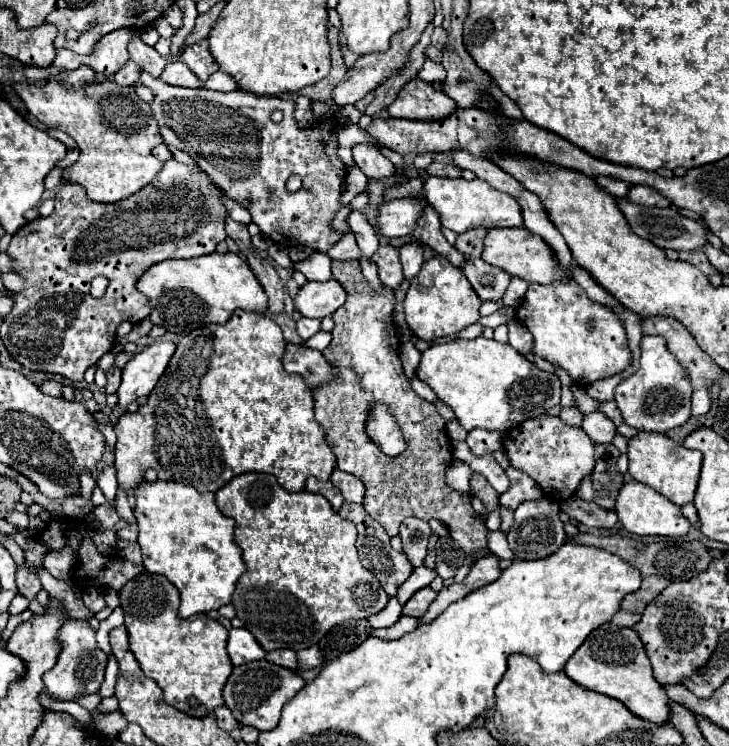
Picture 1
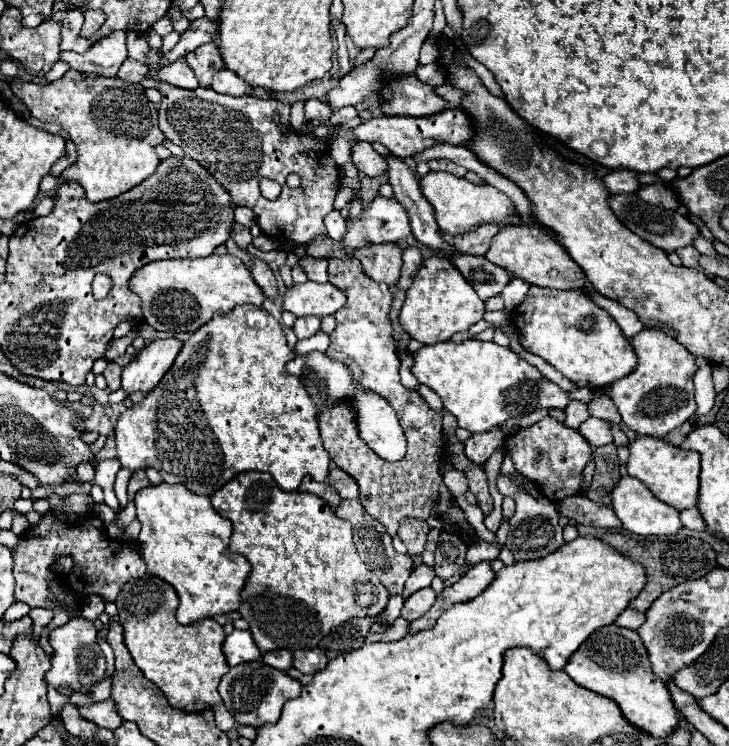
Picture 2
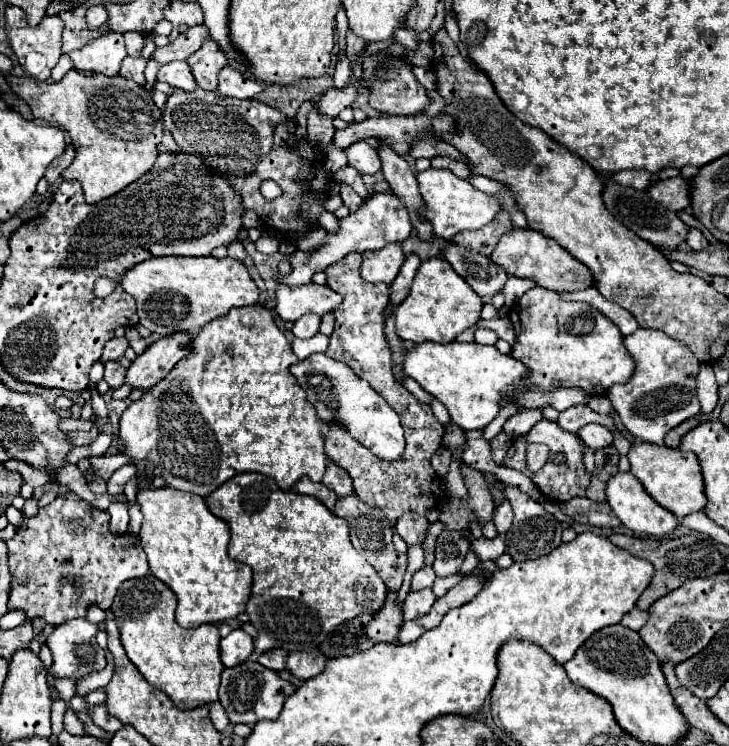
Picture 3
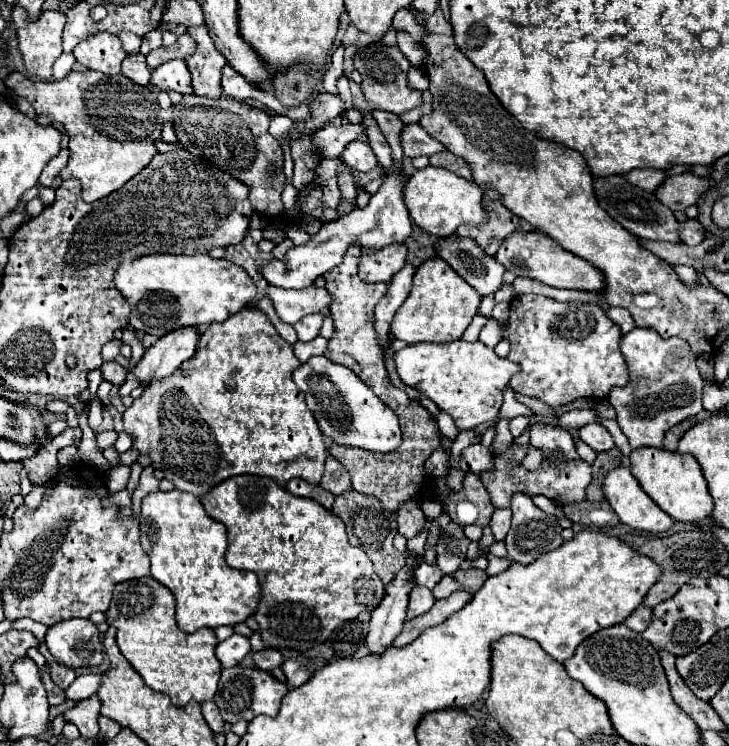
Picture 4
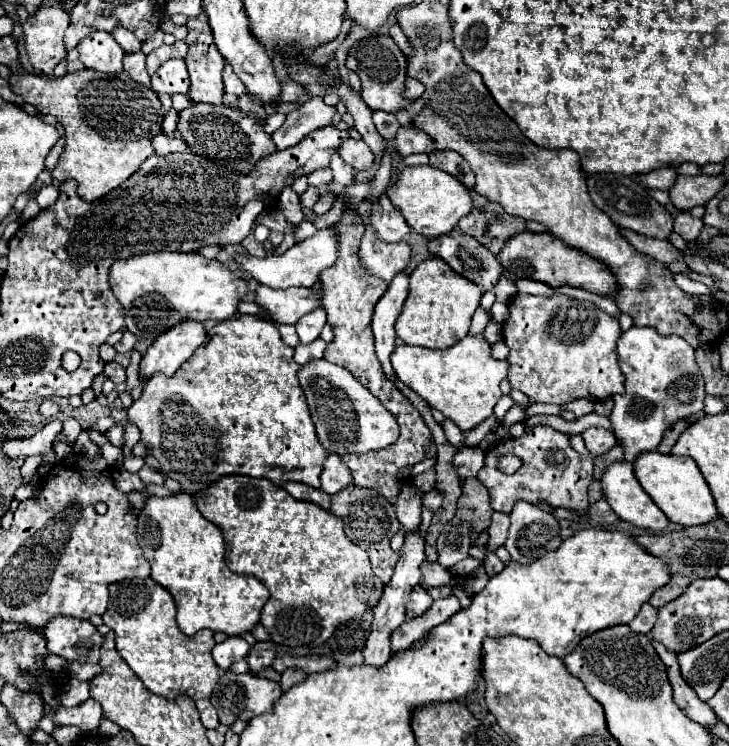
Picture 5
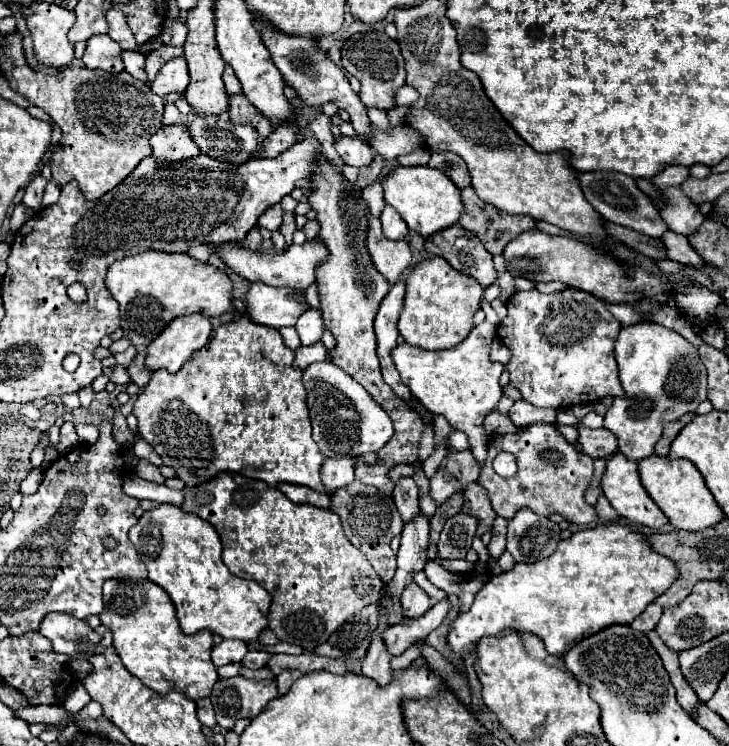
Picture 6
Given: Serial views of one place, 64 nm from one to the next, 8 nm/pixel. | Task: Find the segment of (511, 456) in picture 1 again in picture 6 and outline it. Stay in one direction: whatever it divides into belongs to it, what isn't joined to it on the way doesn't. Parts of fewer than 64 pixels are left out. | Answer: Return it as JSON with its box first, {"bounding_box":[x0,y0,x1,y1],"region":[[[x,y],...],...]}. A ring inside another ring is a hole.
{"bounding_box":[478,424,596,524],"region":[[[554,424],[522,426],[516,434],[492,436],[488,458],[478,482],[488,490],[492,508],[498,516],[510,520],[520,508],[530,508],[540,516],[560,514],[574,524],[590,524],[596,520],[594,506],[584,502],[584,490],[592,478],[592,458],[578,452],[556,430]],[[498,452],[512,452],[518,460],[518,472],[512,478],[502,478],[492,470],[492,460]]]}

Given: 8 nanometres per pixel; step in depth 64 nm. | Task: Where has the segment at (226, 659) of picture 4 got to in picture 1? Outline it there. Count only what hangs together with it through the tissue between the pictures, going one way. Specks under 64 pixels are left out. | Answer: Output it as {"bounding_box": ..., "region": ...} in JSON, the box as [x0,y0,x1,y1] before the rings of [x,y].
{"bounding_box":[228,628,266,666],"region":[[[232,628],[228,636],[228,656],[234,666],[240,666],[244,662],[252,660],[262,660],[266,652],[256,644],[256,638],[246,630],[246,628]]]}

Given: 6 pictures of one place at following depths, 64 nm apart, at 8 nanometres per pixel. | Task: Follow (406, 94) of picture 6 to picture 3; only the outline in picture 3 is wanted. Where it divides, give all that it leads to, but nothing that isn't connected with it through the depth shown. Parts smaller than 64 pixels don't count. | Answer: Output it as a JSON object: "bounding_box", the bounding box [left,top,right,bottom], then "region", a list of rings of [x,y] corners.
{"bounding_box":[412,68,436,90],"region":[[[414,68],[412,70],[416,80],[426,88],[426,90],[434,90],[436,86],[436,74],[430,70],[430,68]]]}

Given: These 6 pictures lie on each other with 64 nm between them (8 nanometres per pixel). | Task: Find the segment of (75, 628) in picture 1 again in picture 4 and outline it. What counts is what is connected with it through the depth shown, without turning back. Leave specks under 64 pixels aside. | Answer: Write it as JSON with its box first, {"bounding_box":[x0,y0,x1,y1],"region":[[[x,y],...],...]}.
{"bounding_box":[46,618,104,670],"region":[[[84,618],[62,620],[46,632],[48,650],[70,670],[98,666],[104,660],[100,632]]]}

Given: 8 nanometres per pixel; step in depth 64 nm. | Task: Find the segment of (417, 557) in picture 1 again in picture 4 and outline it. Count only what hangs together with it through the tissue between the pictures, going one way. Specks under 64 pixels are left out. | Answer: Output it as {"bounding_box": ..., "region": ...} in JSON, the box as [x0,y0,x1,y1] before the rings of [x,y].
{"bounding_box":[396,500,426,538],"region":[[[408,500],[408,504],[404,504],[404,508],[396,512],[396,516],[398,516],[398,532],[406,538],[414,538],[424,528],[426,522],[420,504],[412,504],[412,500]]]}

